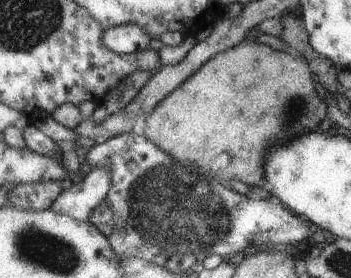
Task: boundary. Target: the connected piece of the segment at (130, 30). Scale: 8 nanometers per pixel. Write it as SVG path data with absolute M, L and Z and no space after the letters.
M124 24L124 26L114 26L104 30L101 37L101 44L110 52L117 54L132 54L146 49L150 38L146 32L142 32L140 26L134 24Z

